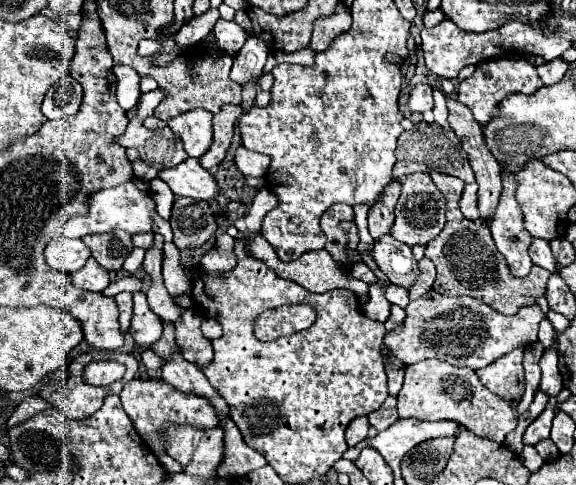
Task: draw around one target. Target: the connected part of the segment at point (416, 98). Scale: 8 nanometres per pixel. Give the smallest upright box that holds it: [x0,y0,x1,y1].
[408,85,434,113]

